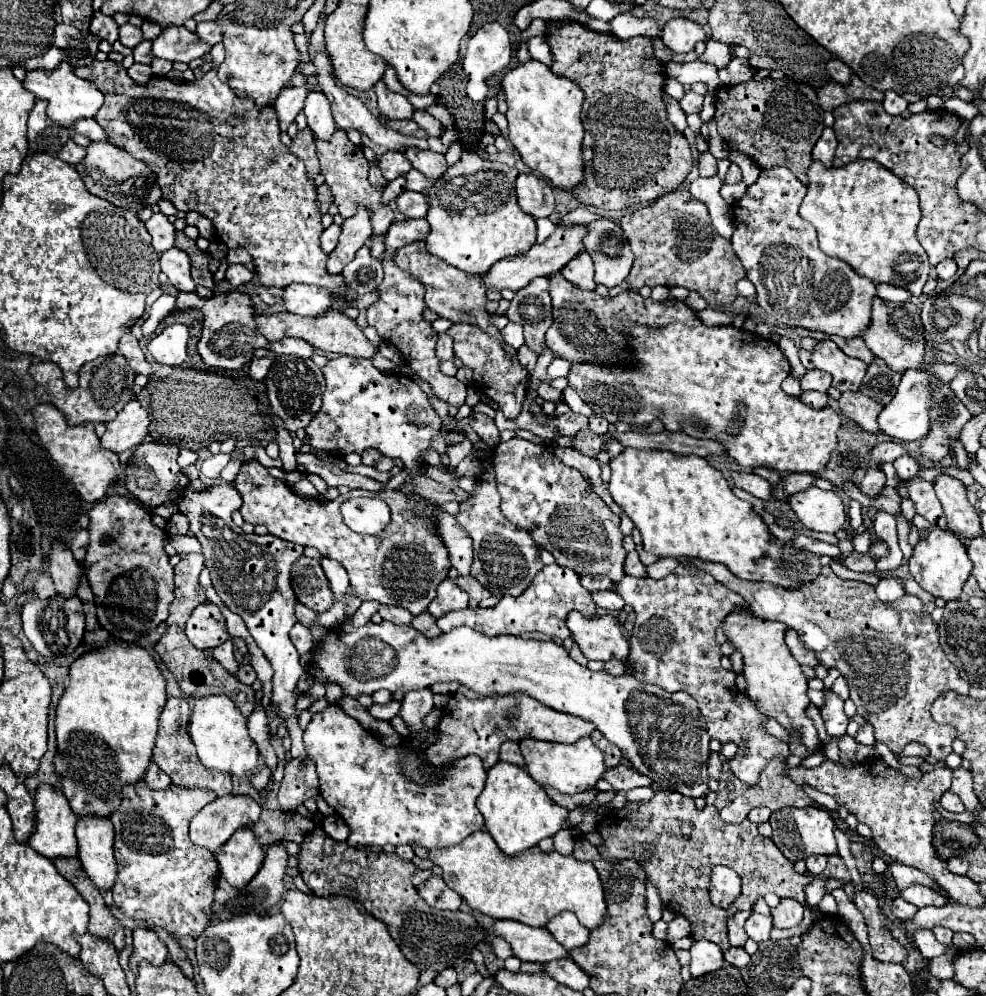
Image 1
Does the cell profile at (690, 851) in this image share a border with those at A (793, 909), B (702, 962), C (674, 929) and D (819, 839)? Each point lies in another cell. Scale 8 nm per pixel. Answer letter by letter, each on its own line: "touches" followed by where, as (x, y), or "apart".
A: touches (794, 899)
B: touches (712, 942)
C: touches (686, 919)
D: touches (780, 851)

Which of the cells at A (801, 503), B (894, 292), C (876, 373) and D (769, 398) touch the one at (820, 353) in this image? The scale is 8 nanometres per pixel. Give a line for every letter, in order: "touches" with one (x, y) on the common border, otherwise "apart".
A: apart
B: apart
C: touches (863, 377)
D: apart

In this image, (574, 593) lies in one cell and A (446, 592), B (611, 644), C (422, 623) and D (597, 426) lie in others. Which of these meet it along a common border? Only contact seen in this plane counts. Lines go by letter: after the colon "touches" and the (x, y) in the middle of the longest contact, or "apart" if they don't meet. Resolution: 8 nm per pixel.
A: touches (452, 611)
B: touches (579, 613)
C: touches (438, 626)
D: apart

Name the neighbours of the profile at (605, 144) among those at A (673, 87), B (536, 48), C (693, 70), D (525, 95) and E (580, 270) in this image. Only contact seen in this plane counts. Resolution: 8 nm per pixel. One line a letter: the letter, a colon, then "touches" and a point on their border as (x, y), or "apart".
A: touches (664, 85)
B: touches (549, 49)
C: touches (664, 70)
D: touches (580, 118)
E: apart

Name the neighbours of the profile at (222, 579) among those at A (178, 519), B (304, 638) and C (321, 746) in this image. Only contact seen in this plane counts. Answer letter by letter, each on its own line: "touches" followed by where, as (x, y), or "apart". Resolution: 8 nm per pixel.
A: touches (188, 518)
B: touches (291, 641)
C: touches (304, 743)

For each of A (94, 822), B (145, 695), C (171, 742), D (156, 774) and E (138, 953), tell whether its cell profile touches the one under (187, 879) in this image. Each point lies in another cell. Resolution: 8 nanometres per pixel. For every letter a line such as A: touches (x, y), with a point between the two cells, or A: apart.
A: touches (113, 852)
B: touches (120, 795)
C: touches (195, 787)
D: touches (155, 789)
E: touches (151, 926)

